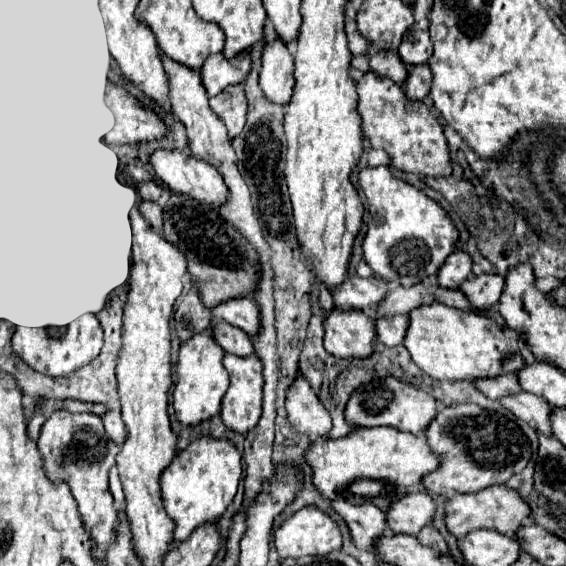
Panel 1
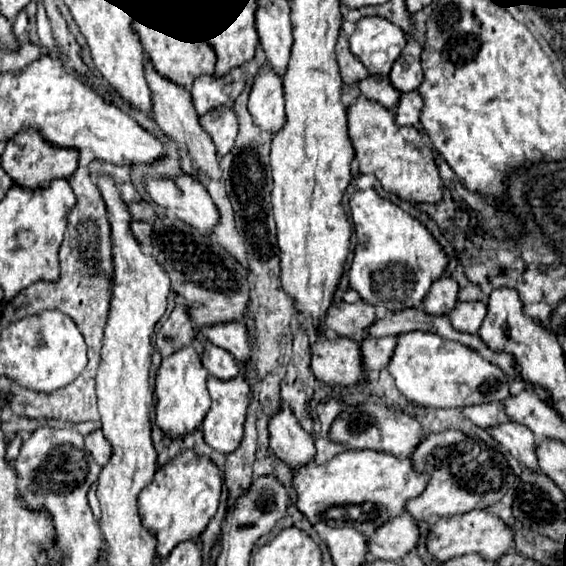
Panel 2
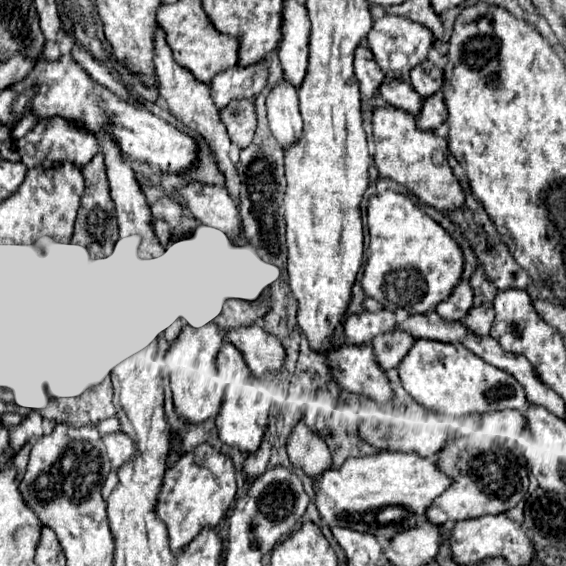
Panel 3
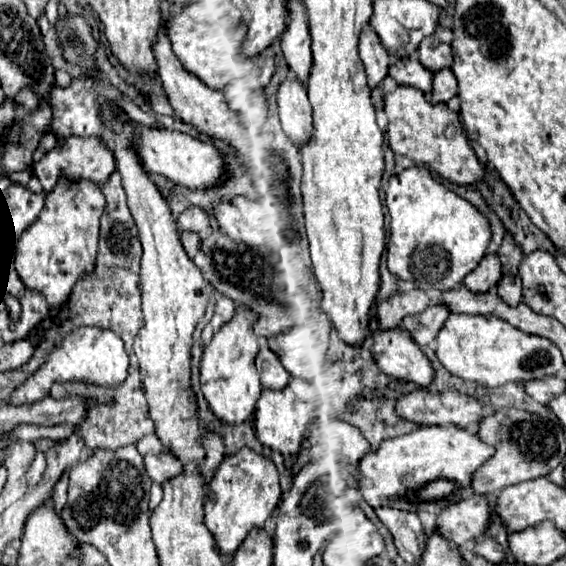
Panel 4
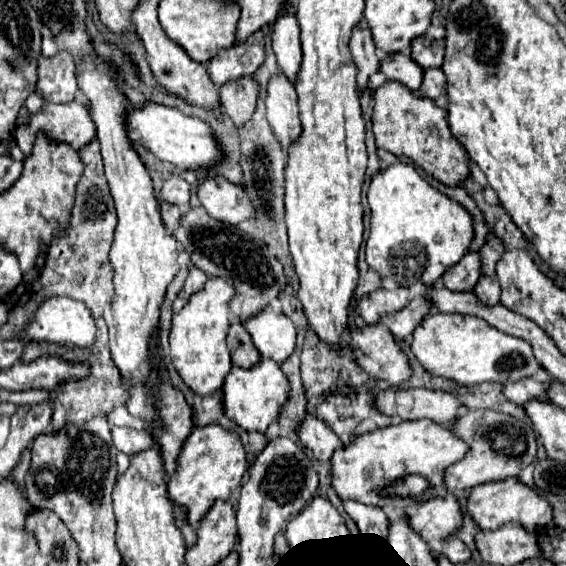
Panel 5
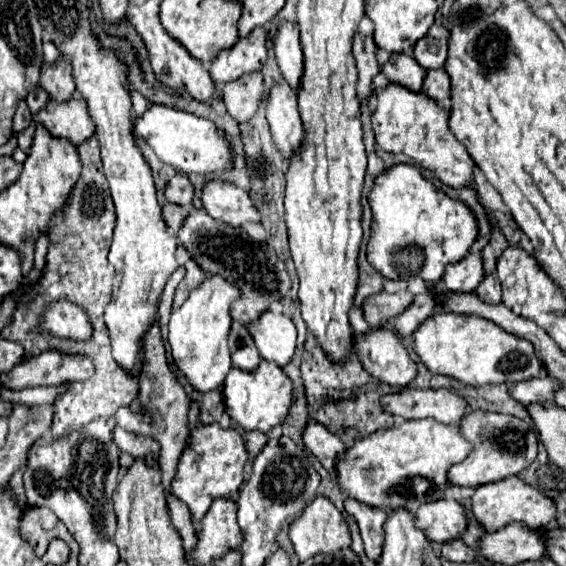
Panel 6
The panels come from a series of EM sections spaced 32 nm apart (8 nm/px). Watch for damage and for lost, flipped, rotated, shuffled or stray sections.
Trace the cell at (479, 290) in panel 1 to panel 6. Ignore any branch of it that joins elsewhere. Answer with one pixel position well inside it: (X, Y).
(490, 291)

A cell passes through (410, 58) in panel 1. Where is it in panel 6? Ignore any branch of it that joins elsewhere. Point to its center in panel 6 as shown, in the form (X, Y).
(430, 52)

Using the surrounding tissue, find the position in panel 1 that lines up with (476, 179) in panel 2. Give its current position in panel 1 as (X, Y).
(489, 152)

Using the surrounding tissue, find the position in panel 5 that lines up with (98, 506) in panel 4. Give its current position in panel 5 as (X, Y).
(62, 474)

